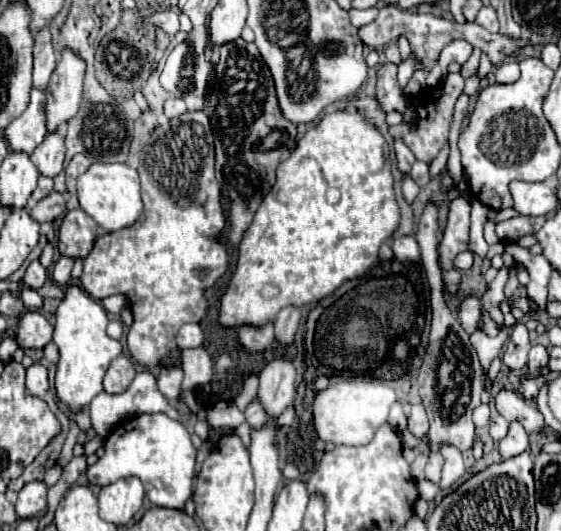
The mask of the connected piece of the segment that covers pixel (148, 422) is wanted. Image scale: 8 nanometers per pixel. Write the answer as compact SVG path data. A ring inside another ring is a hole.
M141 414L125 424L123 434L109 436L105 440L105 454L93 466L87 468L87 478L91 484L107 486L121 478L137 476L145 486L147 498L155 506L183 508L185 500L189 500L193 494L193 470L195 448L191 444L187 428L181 422L171 420L167 414ZM181 464L187 464L187 468L183 470Z

